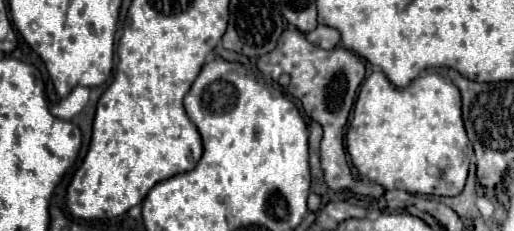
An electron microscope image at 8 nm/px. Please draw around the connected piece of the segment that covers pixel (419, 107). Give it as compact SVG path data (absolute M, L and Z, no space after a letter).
M373 72L363 80L347 130L347 152L361 176L381 184L385 190L397 188L413 194L455 196L463 190L467 180L467 146L469 138L461 120L461 94L455 84L435 74L419 76L403 90L393 88L383 72Z

